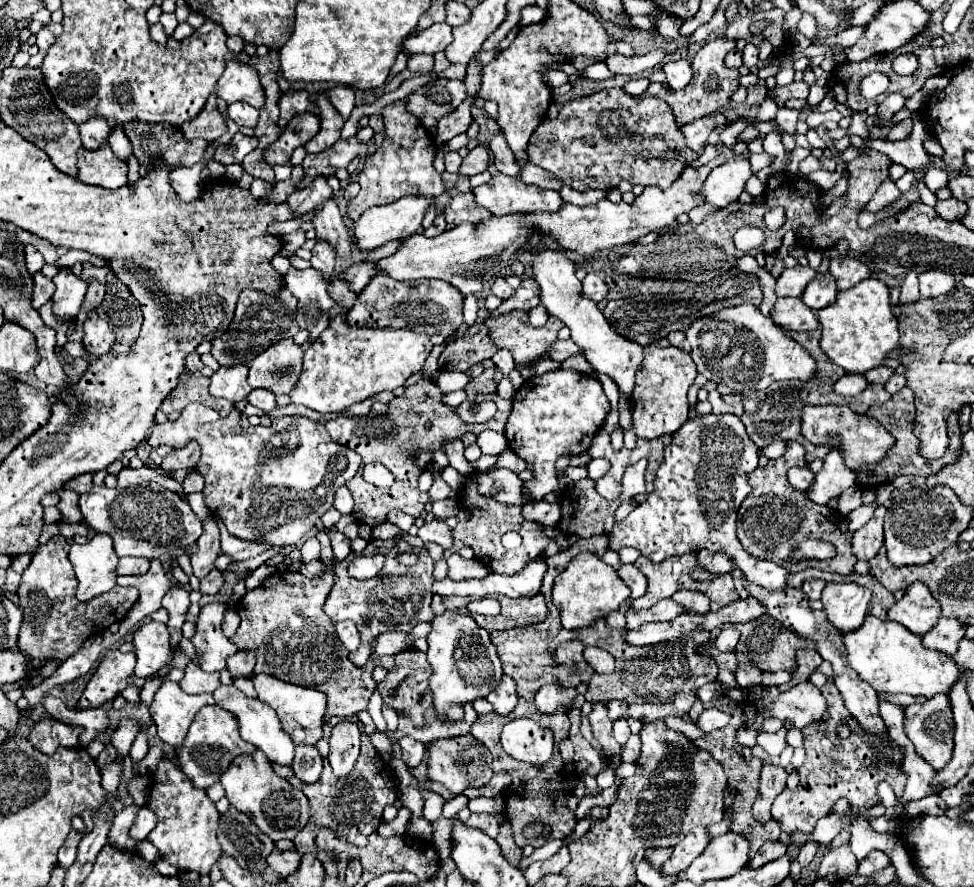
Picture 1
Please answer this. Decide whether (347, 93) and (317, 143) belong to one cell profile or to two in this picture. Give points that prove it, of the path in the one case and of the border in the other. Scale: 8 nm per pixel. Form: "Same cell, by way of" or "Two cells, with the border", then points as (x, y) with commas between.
Two cells, with the border (325, 93), (333, 109), (336, 109), (336, 112), (345, 121)

